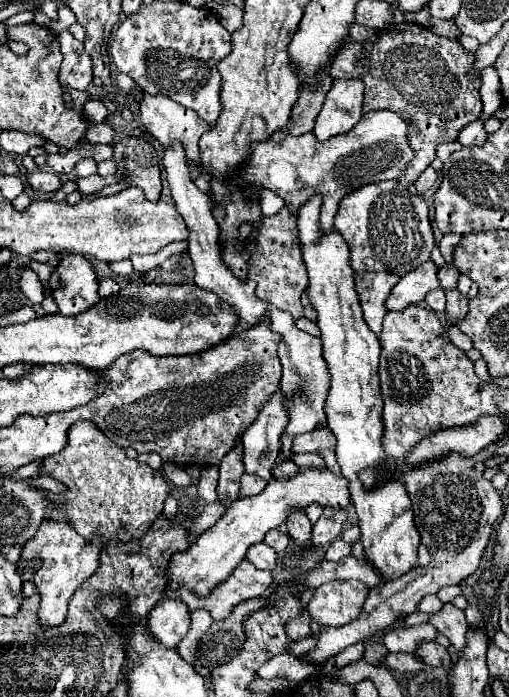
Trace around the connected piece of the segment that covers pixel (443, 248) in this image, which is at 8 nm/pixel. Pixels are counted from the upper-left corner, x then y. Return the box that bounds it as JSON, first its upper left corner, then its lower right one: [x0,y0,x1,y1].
[438,233,462,264]

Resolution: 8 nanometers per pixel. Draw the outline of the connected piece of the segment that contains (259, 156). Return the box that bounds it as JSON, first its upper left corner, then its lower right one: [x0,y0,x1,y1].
[238,111,414,233]

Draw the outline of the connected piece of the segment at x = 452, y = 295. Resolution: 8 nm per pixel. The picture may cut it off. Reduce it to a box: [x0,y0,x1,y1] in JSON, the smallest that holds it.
[446,289,468,325]

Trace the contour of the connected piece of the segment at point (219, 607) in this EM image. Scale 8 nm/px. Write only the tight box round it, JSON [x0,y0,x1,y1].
[166,559,272,621]

